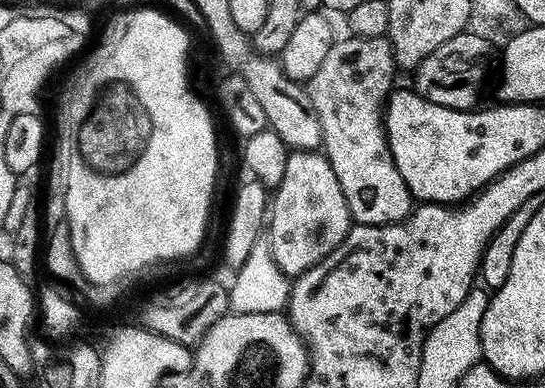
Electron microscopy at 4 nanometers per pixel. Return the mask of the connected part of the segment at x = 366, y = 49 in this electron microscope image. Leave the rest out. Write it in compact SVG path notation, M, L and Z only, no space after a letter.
M387 37L346 38L337 39L331 45L325 60L318 66L317 73L306 84L310 98L313 99L314 110L317 111L318 121L321 123L322 152L337 176L337 186L341 188L351 212L351 219L356 224L398 224L408 219L414 197L402 174L398 174L392 159L385 133L385 117L382 115L382 109L394 88L392 75L398 72L395 57Z

